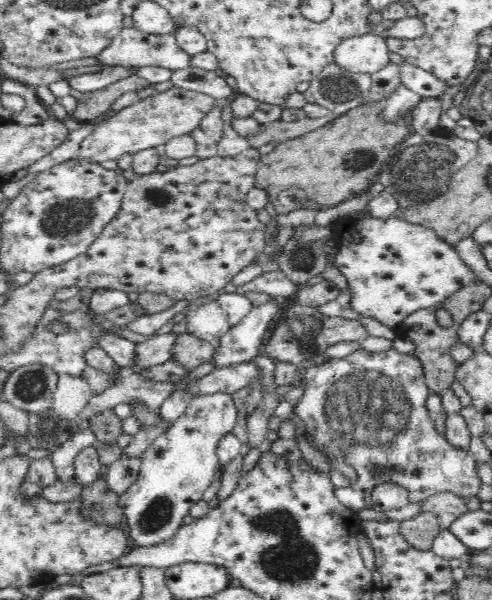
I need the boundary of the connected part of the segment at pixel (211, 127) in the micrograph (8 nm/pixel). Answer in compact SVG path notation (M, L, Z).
M217 100L212 112L202 120L200 127L190 133L196 144L195 155L200 160L218 156L217 143L223 134L222 108L225 103L226 100Z

